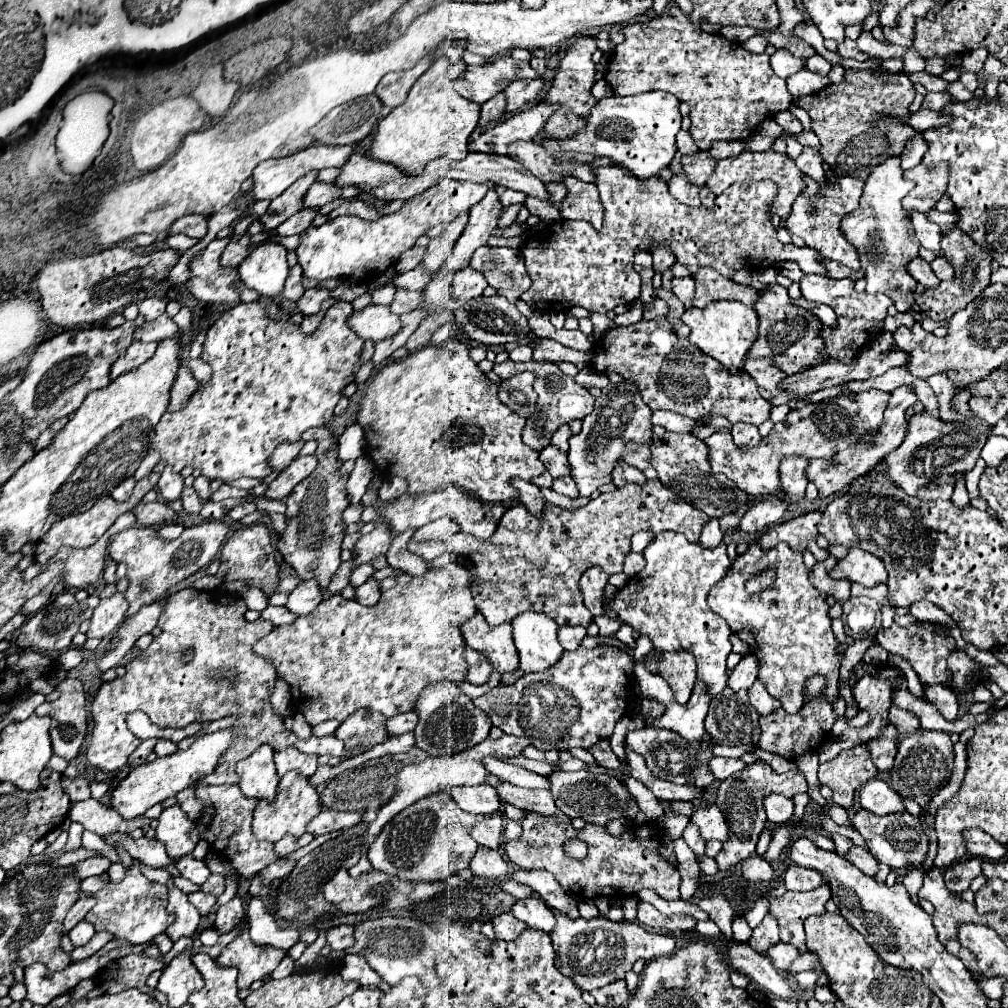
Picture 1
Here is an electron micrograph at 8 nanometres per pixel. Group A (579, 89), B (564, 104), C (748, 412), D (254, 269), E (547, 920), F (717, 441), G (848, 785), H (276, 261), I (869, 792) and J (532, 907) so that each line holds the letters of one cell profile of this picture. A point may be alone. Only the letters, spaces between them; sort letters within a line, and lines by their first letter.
A B
C
D H
E J
F
G
I

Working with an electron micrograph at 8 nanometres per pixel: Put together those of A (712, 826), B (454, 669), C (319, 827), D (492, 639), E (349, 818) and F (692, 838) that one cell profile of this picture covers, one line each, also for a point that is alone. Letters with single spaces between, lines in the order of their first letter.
A
B
C E
D
F

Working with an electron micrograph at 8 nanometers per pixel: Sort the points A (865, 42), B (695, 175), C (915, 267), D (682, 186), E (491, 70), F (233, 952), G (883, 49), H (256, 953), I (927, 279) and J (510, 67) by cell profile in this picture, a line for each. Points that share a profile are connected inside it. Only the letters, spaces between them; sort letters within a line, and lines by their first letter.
A G
B
C I
D
E J
F H

